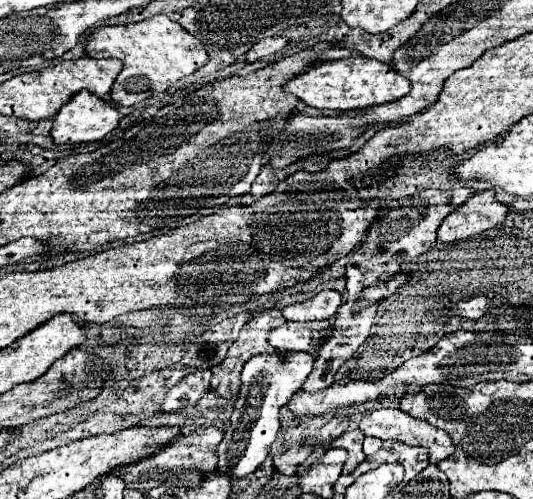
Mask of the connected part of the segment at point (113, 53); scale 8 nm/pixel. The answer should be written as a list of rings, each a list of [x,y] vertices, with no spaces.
[[[153,16],[125,26],[101,26],[89,36],[85,50],[87,56],[93,58],[119,58],[123,62],[123,72],[117,76],[111,88],[113,102],[121,106],[135,106],[155,94],[165,92],[177,80],[191,76],[209,60],[205,46],[181,24],[169,20],[167,16]]]

